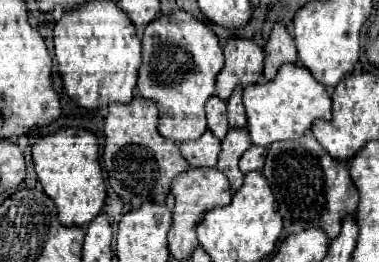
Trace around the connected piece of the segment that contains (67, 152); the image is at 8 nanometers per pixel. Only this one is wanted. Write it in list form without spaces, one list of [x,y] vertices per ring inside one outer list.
[[[60,128],[40,136],[32,146],[34,168],[44,192],[56,202],[64,226],[84,226],[102,212],[106,186],[98,162],[98,138],[84,128]]]

